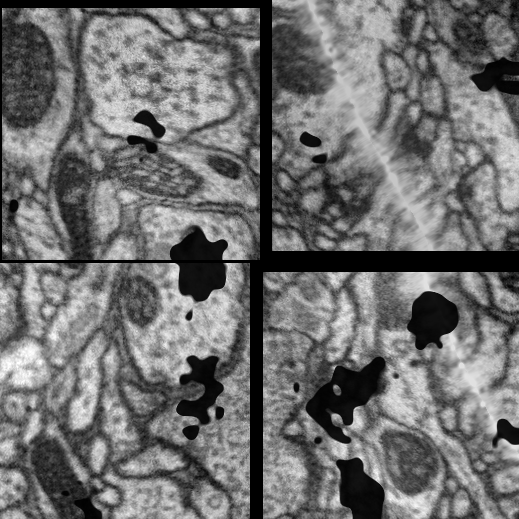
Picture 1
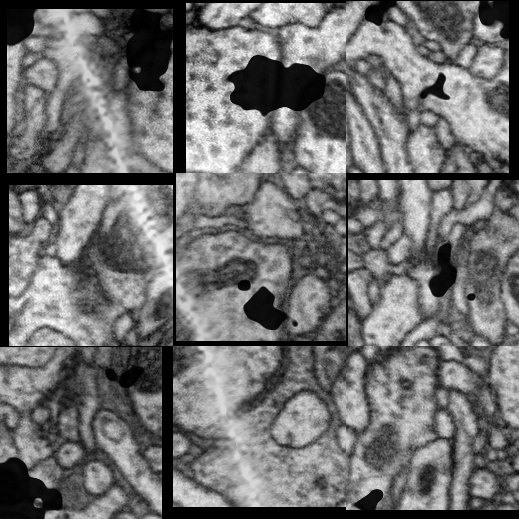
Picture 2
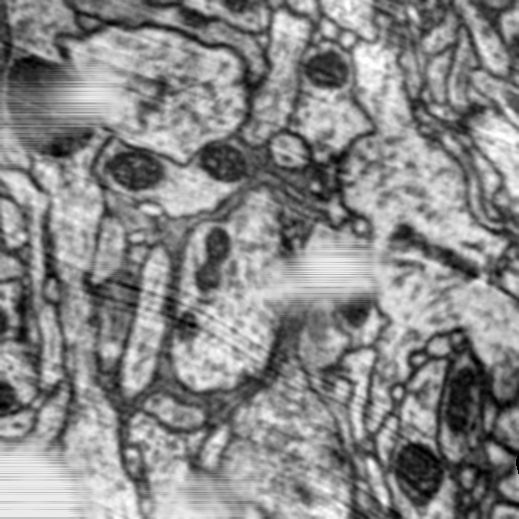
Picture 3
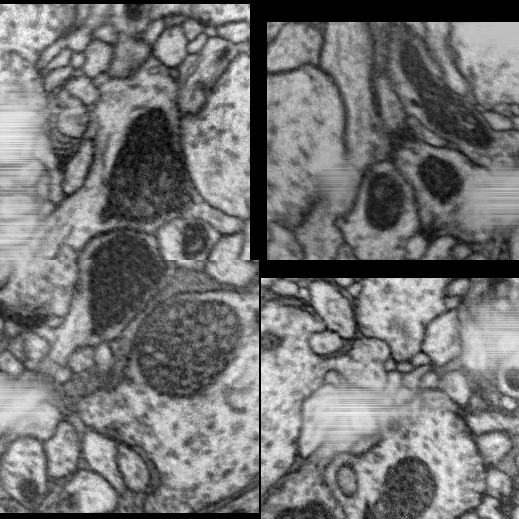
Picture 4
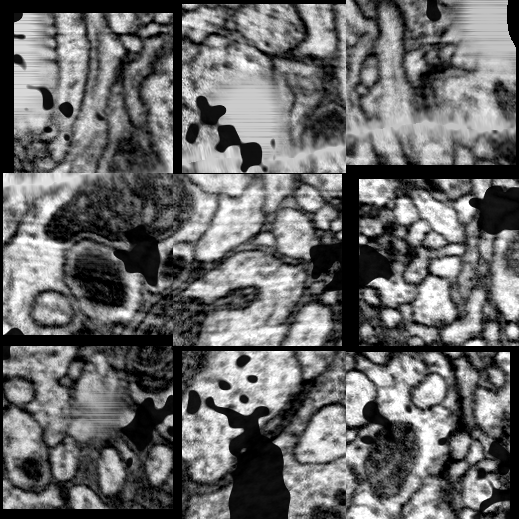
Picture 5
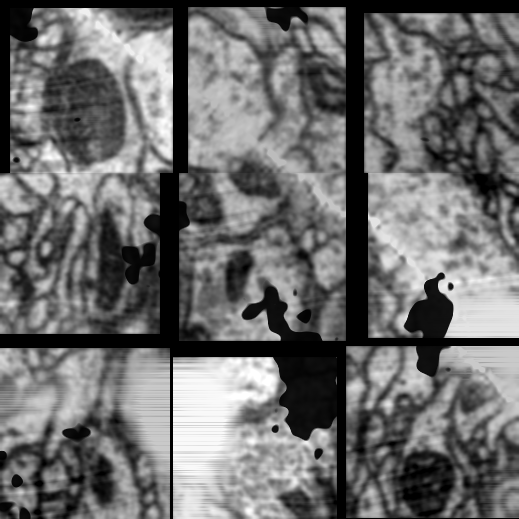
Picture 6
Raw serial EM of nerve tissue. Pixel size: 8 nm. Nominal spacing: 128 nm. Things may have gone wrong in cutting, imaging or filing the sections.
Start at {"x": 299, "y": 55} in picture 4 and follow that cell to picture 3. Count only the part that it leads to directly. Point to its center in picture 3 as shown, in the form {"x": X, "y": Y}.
{"x": 353, "y": 6}

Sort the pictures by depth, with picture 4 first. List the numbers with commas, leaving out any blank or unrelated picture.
4, 5, 2, 1, 6, 3

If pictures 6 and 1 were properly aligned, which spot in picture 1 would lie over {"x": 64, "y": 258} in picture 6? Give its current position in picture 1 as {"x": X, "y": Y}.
{"x": 37, "y": 253}

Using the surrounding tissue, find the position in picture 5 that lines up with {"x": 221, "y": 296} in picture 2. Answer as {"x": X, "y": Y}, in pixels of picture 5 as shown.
{"x": 222, "y": 318}

